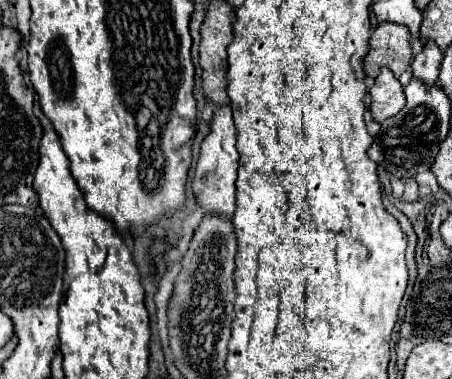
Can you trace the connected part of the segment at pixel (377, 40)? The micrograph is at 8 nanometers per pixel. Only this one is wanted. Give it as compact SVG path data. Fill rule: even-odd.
M380 23L370 37L370 51L364 59L368 77L376 77L382 67L388 67L400 77L412 61L410 29L396 23Z

